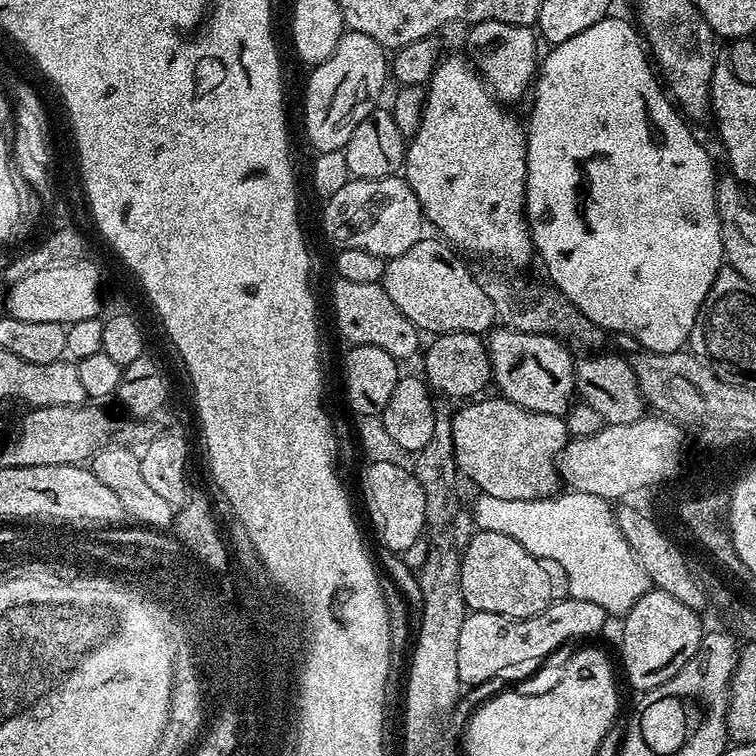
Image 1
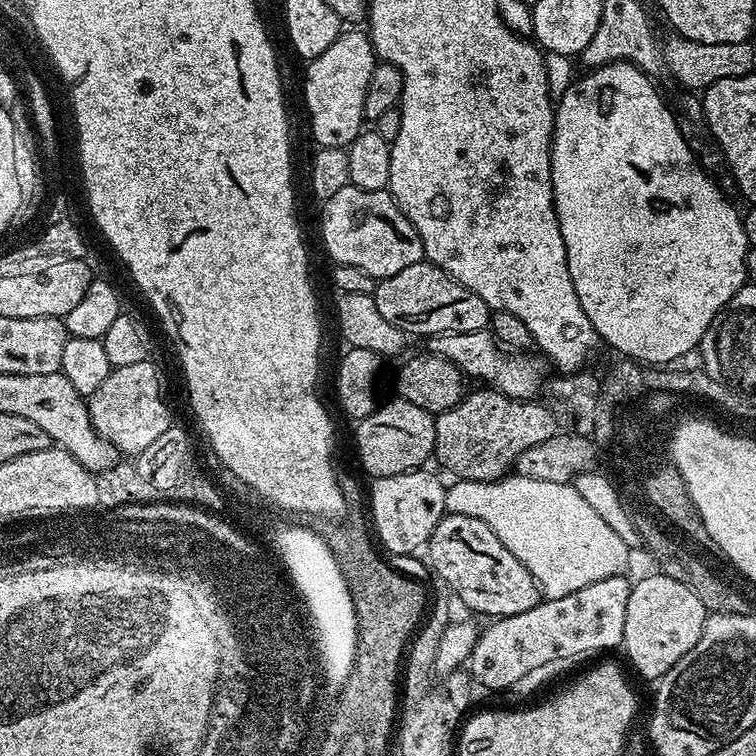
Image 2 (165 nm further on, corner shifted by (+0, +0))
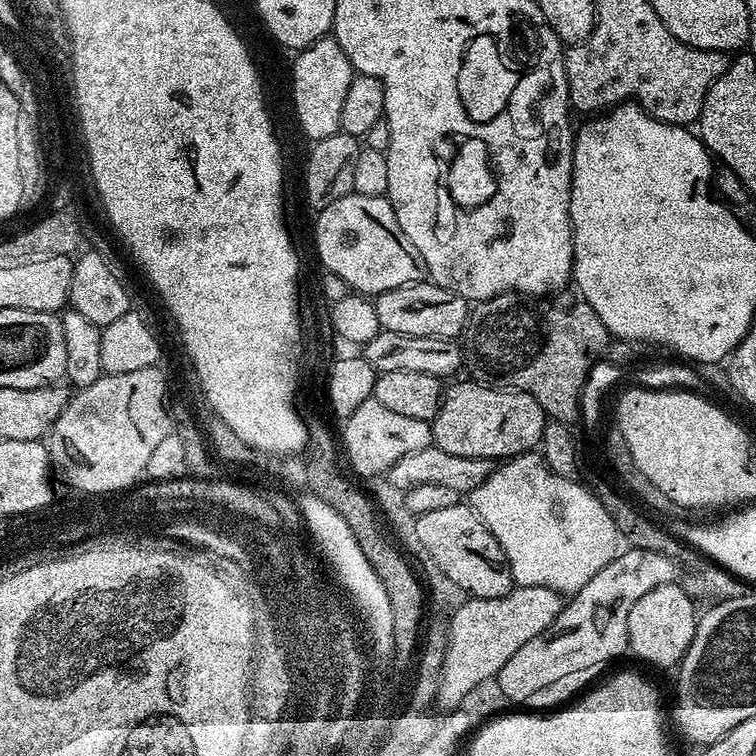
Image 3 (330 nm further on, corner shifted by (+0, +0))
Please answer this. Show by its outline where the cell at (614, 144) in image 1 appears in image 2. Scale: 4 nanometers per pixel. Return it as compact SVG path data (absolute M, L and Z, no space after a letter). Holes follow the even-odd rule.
M617 62L614 64L603 64L601 68L593 68L583 73L585 76L581 80L576 80L561 96L558 96L558 103L555 105L556 121L554 122L554 130L552 131L552 189L554 190L554 206L558 214L558 226L562 230L562 242L566 242L566 250L568 251L568 265L570 266L570 278L574 282L574 294L578 294L578 302L582 306L582 310L586 310L586 318L590 318L590 322L594 326L594 330L600 335L601 341L612 348L617 348L621 353L621 357L631 361L637 361L644 366L668 366L679 356L684 356L687 352L695 353L700 346L700 339L706 334L708 327L714 322L714 318L723 310L730 302L730 298L734 294L738 294L738 290L748 280L748 253L750 245L746 234L744 233L744 221L741 213L736 212L736 208L730 201L724 200L724 196L720 193L720 188L715 184L713 177L709 173L698 170L696 163L696 155L690 150L690 146L686 146L686 138L682 138L682 134L678 130L678 122L676 121L676 113L671 107L664 105L664 100L660 97L658 89L652 85L653 77L649 73L643 72L637 68L635 64L627 62Z

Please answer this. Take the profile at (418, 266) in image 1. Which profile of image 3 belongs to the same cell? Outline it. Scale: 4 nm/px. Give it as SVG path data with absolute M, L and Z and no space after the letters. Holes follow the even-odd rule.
M431 282L407 284L386 290L375 297L374 303L381 328L411 336L456 340L463 333L470 315L469 301Z

